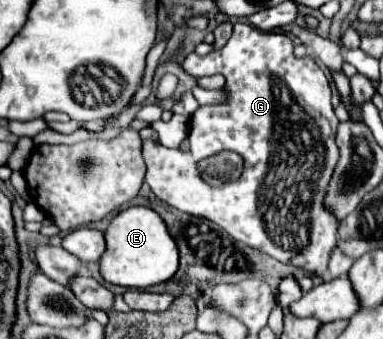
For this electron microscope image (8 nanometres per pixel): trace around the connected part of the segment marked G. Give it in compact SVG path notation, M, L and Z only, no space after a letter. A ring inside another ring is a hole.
M247 23L233 25L233 35L223 49L217 49L205 57L189 53L183 59L183 69L196 78L223 75L227 79L225 89L229 91L229 99L223 105L199 107L193 113L187 153L167 149L153 141L143 141L147 185L161 201L189 215L217 223L235 241L255 247L281 263L301 267L311 275L321 277L327 271L329 253L337 243L337 217L325 207L325 191L339 159L335 145L339 119L331 107L331 87L325 73L309 55L301 59L293 55L293 39L289 35L277 31L257 31ZM221 151L237 151L245 159L245 171L233 183L209 187L199 175L197 161Z

